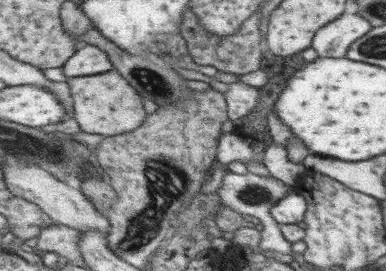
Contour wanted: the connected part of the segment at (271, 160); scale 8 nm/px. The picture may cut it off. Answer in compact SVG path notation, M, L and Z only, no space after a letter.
M271 143L264 151L265 158L263 164L265 164L270 174L282 180L283 182L294 187L300 178L307 172L307 168L299 162L293 162L287 154L287 148L283 148L281 144Z

